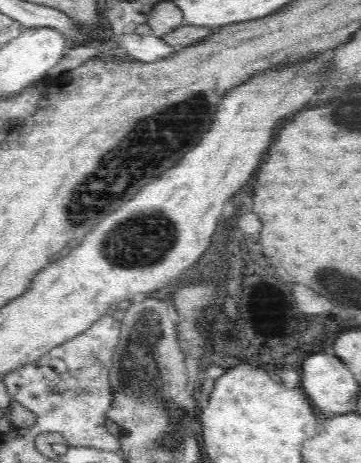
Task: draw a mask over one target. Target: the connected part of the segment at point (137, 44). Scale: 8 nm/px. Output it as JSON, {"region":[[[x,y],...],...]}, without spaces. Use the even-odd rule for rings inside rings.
{"region":[[[128,33],[125,35],[113,34],[109,37],[104,37],[102,42],[105,40],[114,42],[116,44],[115,48],[122,48],[130,58],[146,63],[166,58],[182,49],[180,46],[166,44],[161,37],[154,34],[144,36],[137,33]]]}

